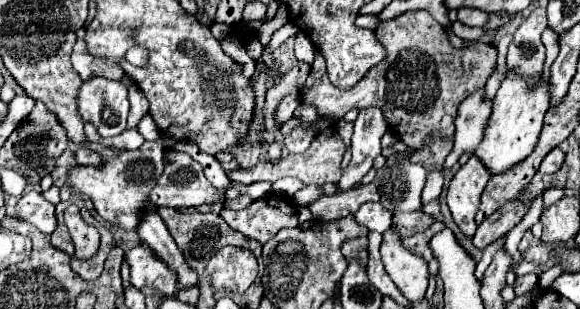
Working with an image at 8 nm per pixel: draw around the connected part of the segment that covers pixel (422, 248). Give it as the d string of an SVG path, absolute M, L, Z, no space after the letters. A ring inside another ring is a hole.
M433 222L433 226L427 228L425 232L415 234L415 236L411 236L411 238L401 238L401 244L403 244L409 252L421 256L423 260L431 260L433 254L431 254L431 250L427 250L427 238L431 238L431 234L437 234L437 232L443 230L443 228L445 228L443 222Z

